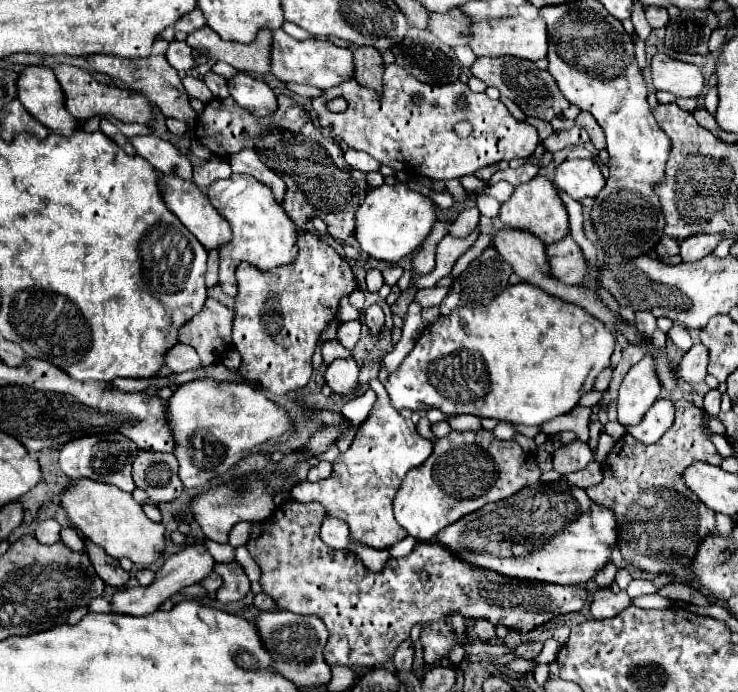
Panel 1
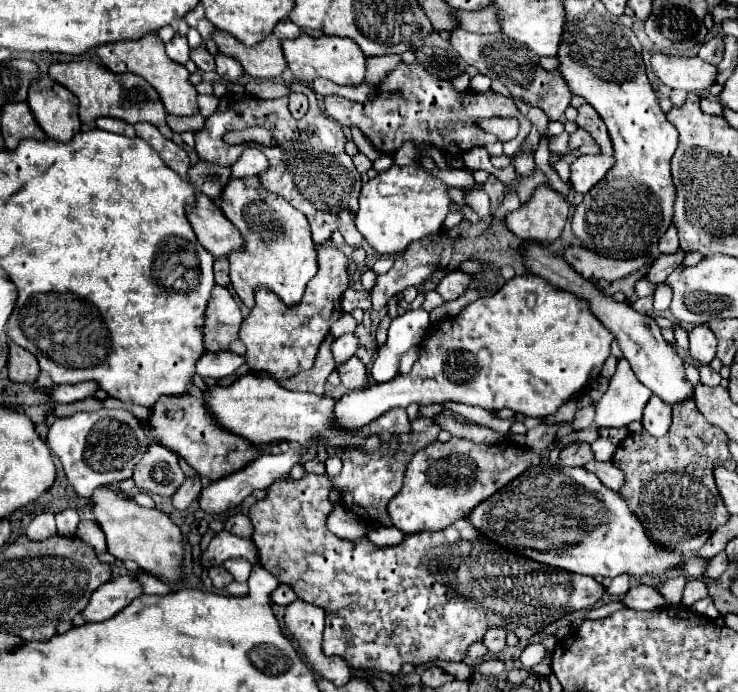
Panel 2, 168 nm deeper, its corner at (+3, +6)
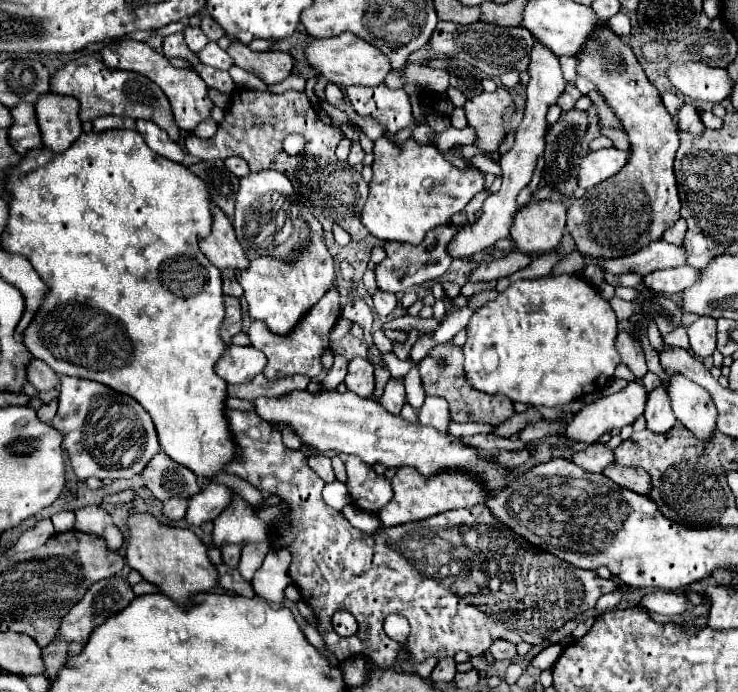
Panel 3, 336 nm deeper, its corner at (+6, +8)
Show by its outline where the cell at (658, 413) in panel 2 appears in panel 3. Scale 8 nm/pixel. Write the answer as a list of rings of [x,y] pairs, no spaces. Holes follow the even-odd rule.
[[[658,387],[648,395],[644,415],[648,421],[648,429],[654,433],[666,433],[678,421],[672,413],[672,405],[668,405],[668,393],[664,393],[664,387]]]

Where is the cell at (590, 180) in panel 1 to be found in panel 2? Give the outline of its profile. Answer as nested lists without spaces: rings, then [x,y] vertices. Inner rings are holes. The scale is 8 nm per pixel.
[[[579,155],[571,163],[569,183],[577,193],[587,193],[615,163],[613,157],[607,155]]]

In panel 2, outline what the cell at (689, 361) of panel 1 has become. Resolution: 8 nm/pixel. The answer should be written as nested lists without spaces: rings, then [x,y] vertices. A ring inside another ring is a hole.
[[[705,325],[695,327],[689,333],[689,353],[691,353],[691,361],[699,367],[699,365],[709,365],[715,357],[715,347],[717,347],[717,339],[711,331],[707,331]]]

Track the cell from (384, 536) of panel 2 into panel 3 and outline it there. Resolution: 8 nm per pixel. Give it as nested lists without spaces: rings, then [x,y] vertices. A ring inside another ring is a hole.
[[[346,505],[346,509],[342,509],[342,515],[352,523],[352,527],[366,533],[374,533],[376,529],[380,529],[380,519],[376,515],[364,513],[362,509],[356,509],[356,505]]]

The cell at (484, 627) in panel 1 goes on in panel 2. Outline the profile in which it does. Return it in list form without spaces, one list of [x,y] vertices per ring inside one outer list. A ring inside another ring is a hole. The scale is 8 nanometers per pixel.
[[[491,627],[491,631],[487,631],[487,635],[483,637],[483,643],[493,653],[503,651],[507,647],[507,643],[505,643],[505,631],[501,627]]]

